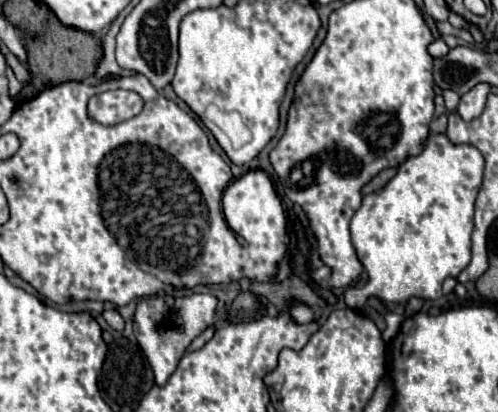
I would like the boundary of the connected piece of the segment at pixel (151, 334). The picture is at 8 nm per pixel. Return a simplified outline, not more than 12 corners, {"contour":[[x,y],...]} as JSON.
{"contour":[[211,293],[139,301],[133,333],[167,383],[217,317]]}

